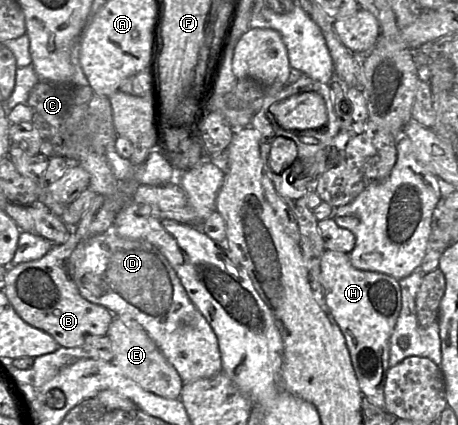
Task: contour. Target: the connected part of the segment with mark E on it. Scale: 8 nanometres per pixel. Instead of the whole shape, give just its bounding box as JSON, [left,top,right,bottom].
[107,316,184,399]

